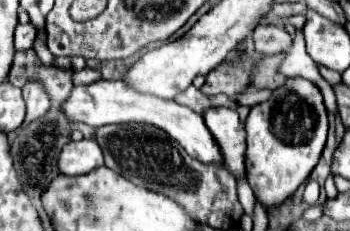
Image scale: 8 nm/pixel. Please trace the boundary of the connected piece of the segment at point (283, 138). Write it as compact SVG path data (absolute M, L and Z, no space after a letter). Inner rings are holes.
M304 77L286 79L282 87L272 91L270 99L250 107L246 119L246 177L264 207L280 205L308 179L324 149L326 133L328 113L324 97L318 85Z

